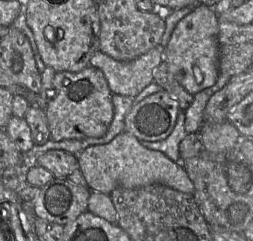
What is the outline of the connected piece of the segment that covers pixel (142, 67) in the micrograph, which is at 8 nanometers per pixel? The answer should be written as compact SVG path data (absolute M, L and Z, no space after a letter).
M155 47L135 60L118 61L98 50L90 64L103 72L112 94L136 97L154 82L153 71L163 55L163 48Z

